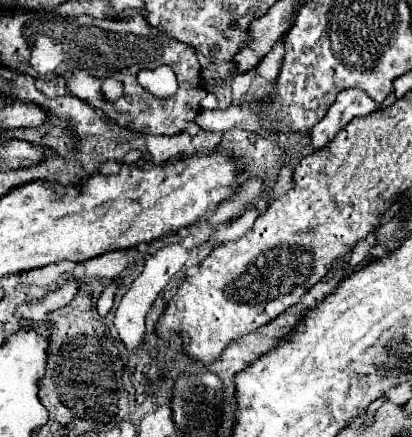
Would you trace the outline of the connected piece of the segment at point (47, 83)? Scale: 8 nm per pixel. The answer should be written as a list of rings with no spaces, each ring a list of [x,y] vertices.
[[[37,78],[35,86],[37,86],[37,90],[43,92],[47,98],[55,98],[55,96],[67,94],[67,90],[65,90],[65,80],[63,80],[63,78],[53,78],[53,80],[41,80],[41,78]]]

